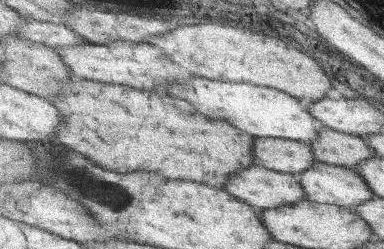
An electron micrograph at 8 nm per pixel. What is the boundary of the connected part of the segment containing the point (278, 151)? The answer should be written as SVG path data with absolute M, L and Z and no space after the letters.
M257 137L255 165L287 174L300 174L318 162L311 142Z

